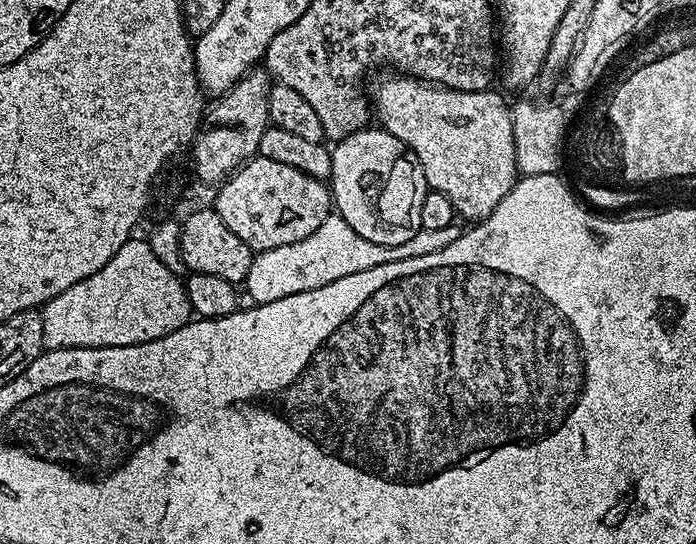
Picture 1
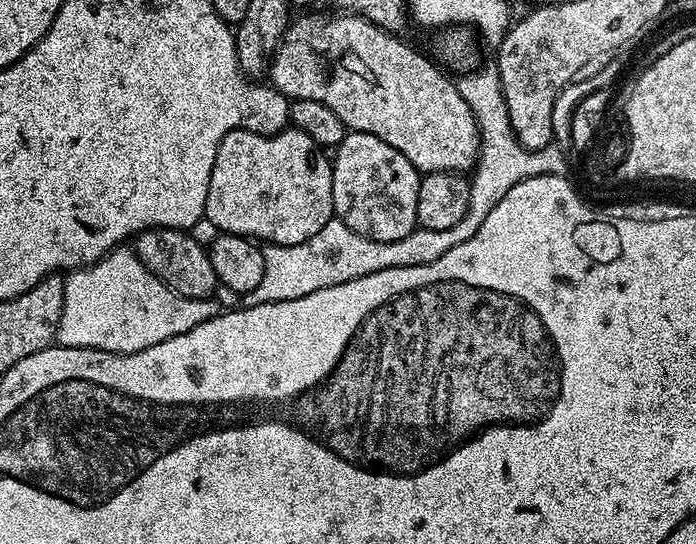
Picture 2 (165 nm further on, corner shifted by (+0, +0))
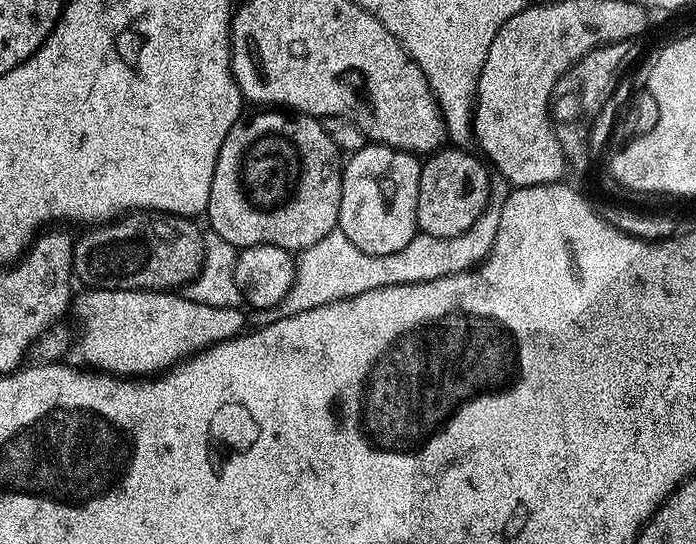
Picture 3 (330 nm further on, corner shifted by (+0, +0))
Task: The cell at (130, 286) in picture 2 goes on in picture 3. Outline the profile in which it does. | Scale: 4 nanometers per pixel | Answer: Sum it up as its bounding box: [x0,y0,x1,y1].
[70,286,245,377]

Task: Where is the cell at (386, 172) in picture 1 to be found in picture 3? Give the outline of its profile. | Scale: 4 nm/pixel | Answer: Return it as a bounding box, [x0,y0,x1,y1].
[338,143,421,254]

